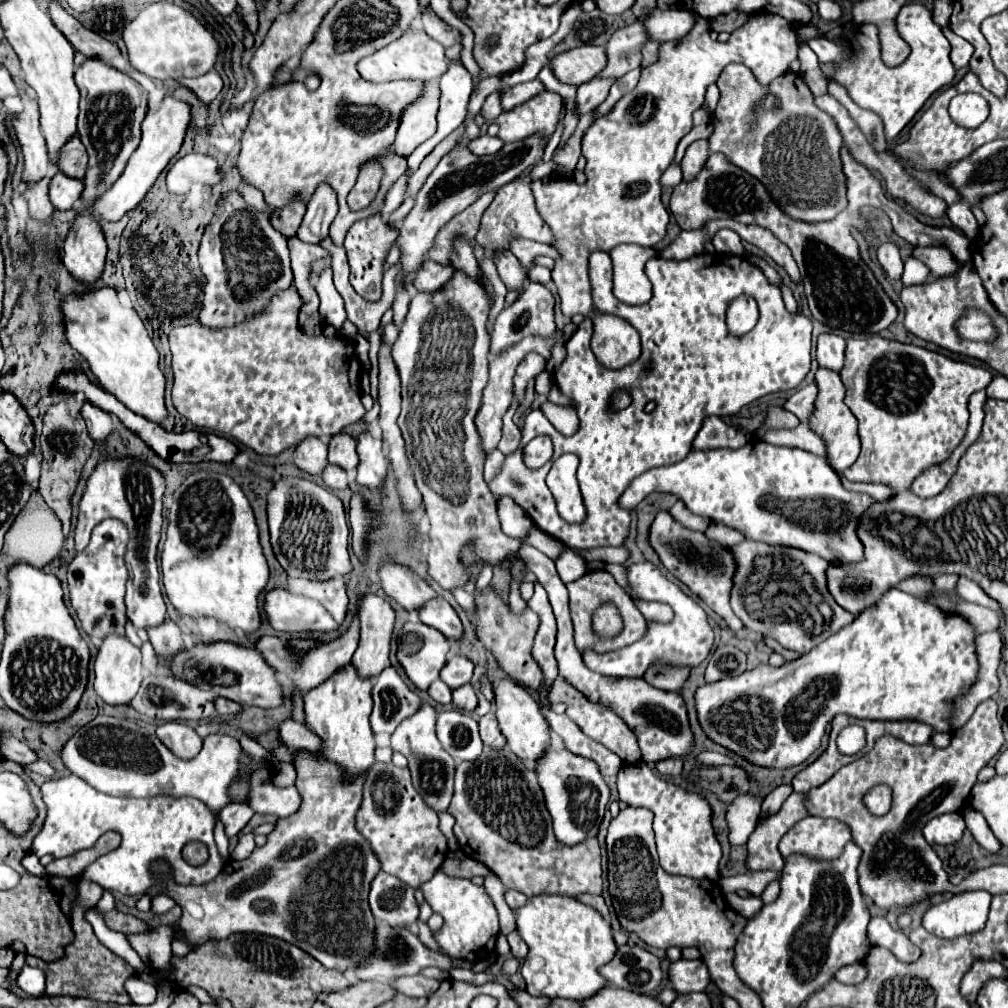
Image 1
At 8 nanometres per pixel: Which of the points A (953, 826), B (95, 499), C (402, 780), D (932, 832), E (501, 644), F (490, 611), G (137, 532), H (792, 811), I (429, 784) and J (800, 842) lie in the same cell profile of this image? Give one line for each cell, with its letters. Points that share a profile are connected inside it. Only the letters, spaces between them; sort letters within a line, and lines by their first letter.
A D
B G
C
E F
H
I
J

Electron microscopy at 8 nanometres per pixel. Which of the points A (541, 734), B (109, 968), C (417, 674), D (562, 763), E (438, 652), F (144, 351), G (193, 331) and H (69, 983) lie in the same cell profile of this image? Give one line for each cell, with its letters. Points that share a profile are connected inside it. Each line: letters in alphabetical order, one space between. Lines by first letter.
A
B H
C E
D
F
G

